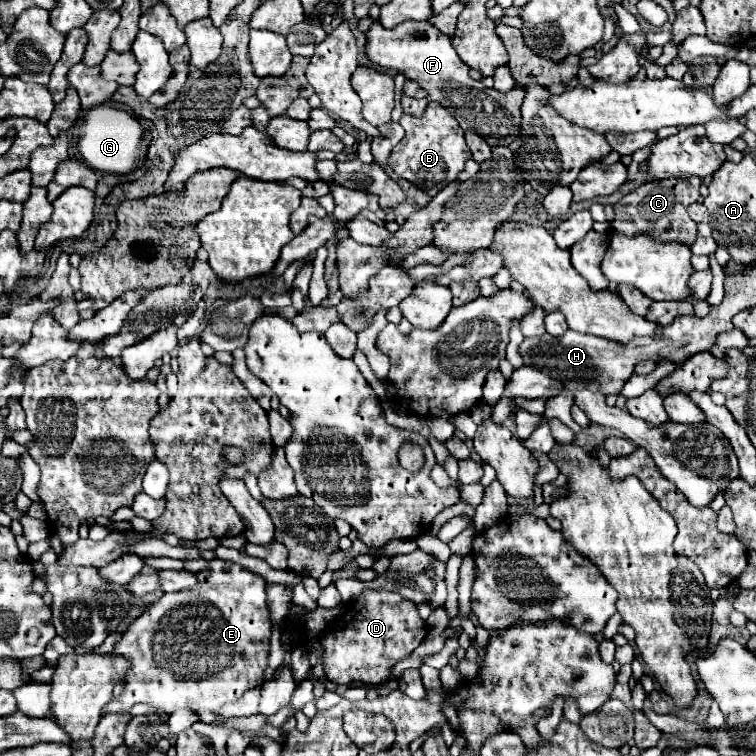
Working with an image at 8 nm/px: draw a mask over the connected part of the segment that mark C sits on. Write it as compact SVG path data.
M669 177L657 179L641 185L639 189L625 195L619 203L615 203L615 219L611 223L613 231L621 231L623 235L637 235L641 231L653 233L661 241L679 241L691 245L697 237L697 225L691 221L687 207L699 199L699 177Z

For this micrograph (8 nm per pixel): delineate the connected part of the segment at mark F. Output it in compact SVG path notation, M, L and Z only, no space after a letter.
M379 21L373 23L373 27L367 31L367 57L385 67L385 69L393 69L395 73L403 73L409 79L415 79L423 89L427 89L429 93L429 101L439 101L443 107L447 107L451 111L451 115L459 121L459 125L463 129L473 129L477 131L477 135L481 135L491 147L495 145L509 145L513 143L513 139L517 139L521 133L521 111L519 111L519 103L517 103L517 91L523 89L511 89L507 93L499 93L497 89L489 89L483 87L481 81L473 79L469 75L469 67L459 59L457 51L451 45L451 39L447 35L443 35L441 31L437 31L431 23L401 23L401 27L395 29L385 29Z

